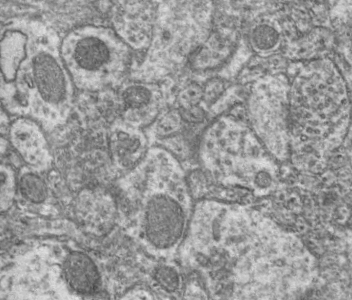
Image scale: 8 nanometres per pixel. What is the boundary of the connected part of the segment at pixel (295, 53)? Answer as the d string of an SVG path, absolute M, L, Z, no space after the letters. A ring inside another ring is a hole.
M315 26L293 42L284 43L280 52L290 61L311 61L332 57L336 47L336 35L329 26Z

